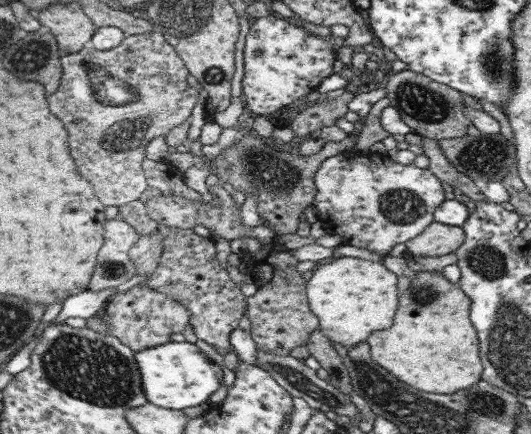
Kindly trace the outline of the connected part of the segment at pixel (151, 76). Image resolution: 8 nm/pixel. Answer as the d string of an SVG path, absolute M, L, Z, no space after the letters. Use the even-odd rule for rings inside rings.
M158 30L149 33L125 35L121 44L111 50L98 51L85 46L74 54L61 54L61 77L54 94L50 94L48 108L64 124L68 132L68 148L81 177L90 183L96 198L104 206L117 206L136 200L146 188L145 174L141 162L145 159L144 148L154 137L166 135L172 128L190 119L198 91L186 81L188 74L183 61L174 53ZM100 70L128 84L136 98L135 102L125 102L114 106L103 106L94 99L100 80Z

